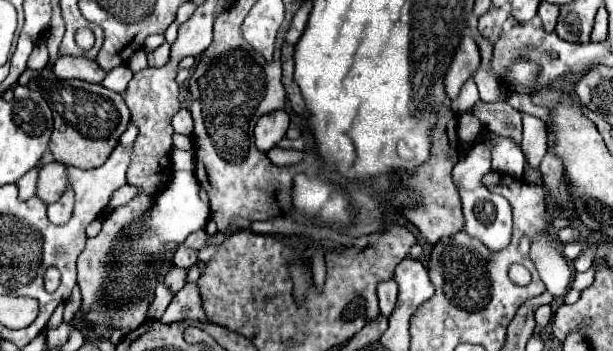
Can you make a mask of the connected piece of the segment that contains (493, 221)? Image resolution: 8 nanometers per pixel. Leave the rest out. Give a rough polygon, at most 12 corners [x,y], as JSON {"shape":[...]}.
{"shape":[[490,143],[454,167],[466,233],[490,251],[512,239],[512,211],[490,193]]}

